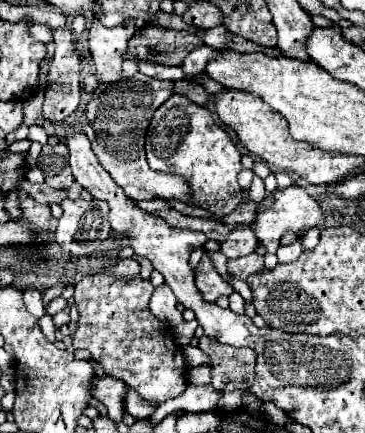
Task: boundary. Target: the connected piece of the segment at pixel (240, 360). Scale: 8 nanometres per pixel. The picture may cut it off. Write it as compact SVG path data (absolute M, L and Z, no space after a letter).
M202 337L198 347L212 359L212 387L222 391L246 391L254 383L256 353L248 347L232 347Z

